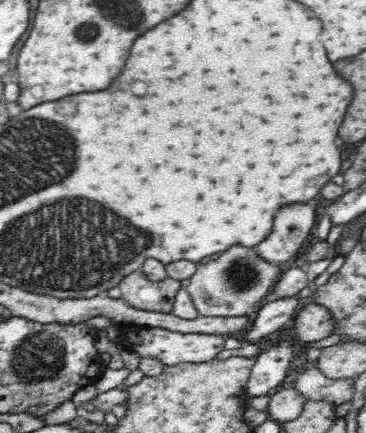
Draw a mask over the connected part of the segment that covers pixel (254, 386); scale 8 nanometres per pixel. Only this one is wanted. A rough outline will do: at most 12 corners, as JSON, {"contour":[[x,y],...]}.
{"contour":[[280,342],[255,359],[245,394],[276,388],[292,362],[292,344]]}

